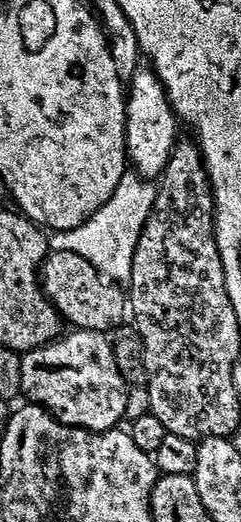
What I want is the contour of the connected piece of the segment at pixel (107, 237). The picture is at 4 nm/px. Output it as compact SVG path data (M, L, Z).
M126 172L119 180L115 192L83 224L70 230L54 230L48 235L50 251L75 252L83 256L106 279L117 284L128 283L131 264L143 224L154 206L156 185L136 172Z

